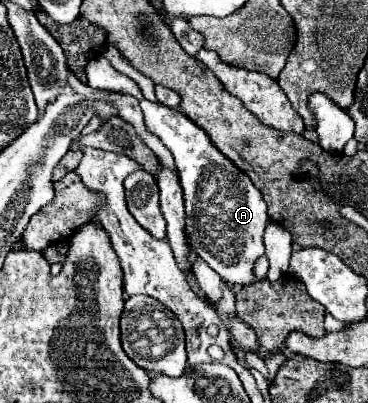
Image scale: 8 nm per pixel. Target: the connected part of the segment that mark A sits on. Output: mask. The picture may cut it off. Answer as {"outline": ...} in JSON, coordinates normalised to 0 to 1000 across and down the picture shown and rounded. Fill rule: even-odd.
{"outline":[[[380,248],[402,328],[429,337],[467,377],[505,506],[505,576],[522,620],[592,675],[609,705],[679,710],[690,700],[690,650],[717,630],[712,581],[728,556],[723,501],[668,432],[652,432],[625,397],[592,377],[571,337],[511,288],[440,258]]]}

